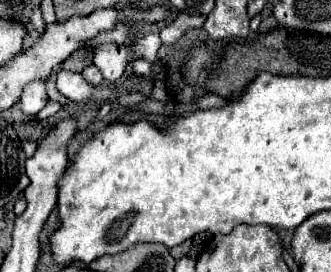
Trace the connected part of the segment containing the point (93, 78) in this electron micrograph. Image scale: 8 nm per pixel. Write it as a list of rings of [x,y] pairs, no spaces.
[[[88,65],[88,67],[84,67],[82,77],[84,77],[90,85],[94,85],[94,87],[98,87],[98,85],[104,83],[104,77],[102,77],[102,73],[100,73],[100,69],[98,69],[96,65]]]

